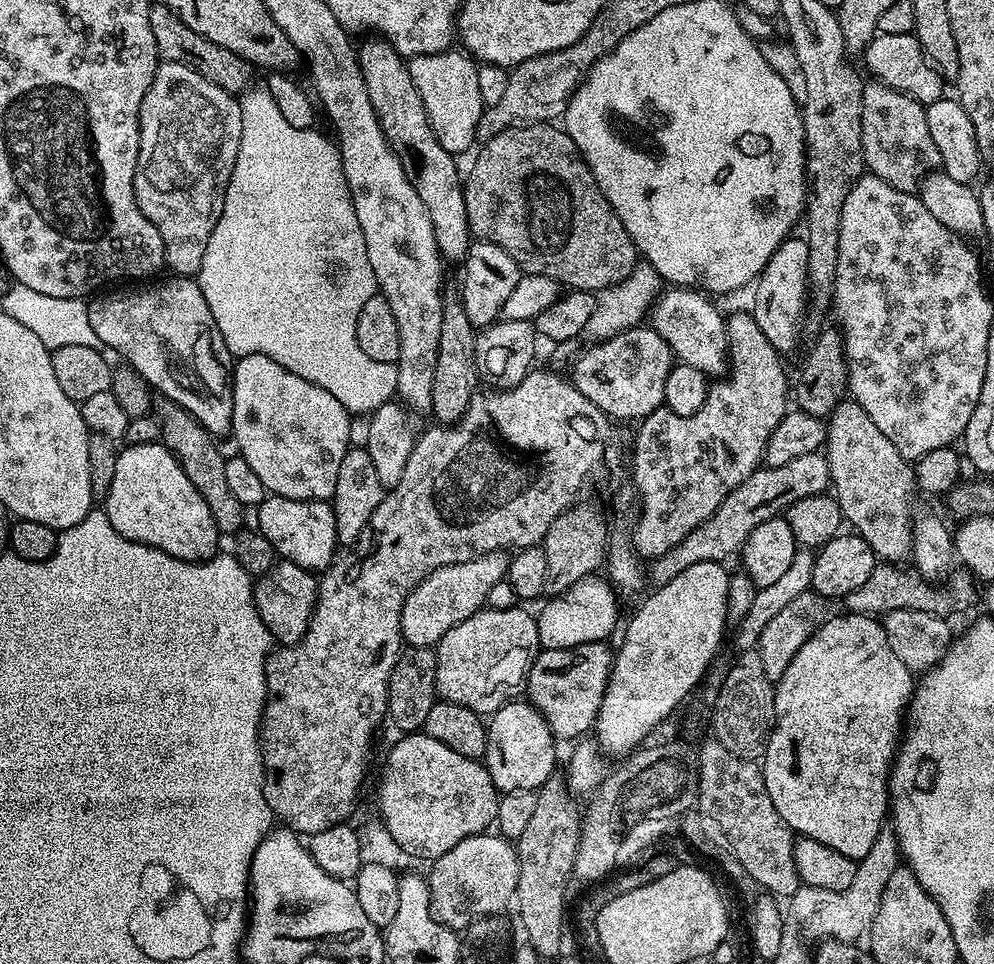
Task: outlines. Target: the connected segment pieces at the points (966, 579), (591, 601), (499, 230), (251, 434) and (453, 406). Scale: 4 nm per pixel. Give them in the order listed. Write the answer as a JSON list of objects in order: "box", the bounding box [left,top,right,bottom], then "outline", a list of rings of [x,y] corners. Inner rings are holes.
[{"box":[846,562,978,617],"outline":[[[887,562],[877,563],[874,570],[870,570],[870,578],[858,586],[846,597],[847,611],[852,614],[879,617],[890,610],[922,610],[935,616],[951,617],[951,612],[959,608],[968,608],[972,603],[977,603],[978,588],[974,585],[973,577],[967,571],[956,570],[948,577],[943,586],[937,586],[931,580],[924,580],[911,567]],[[974,584],[974,585],[972,585]]]},{"box":[536,574,618,650],"outline":[[[594,574],[579,580],[562,595],[551,597],[545,602],[536,616],[542,650],[572,649],[596,641],[603,643],[609,639],[618,622],[618,594],[607,579]]]},{"box":[463,122,638,294],"outline":[[[552,122],[518,126],[510,130],[502,130],[502,134],[494,134],[494,138],[483,141],[479,148],[480,153],[477,154],[472,169],[466,172],[466,179],[463,181],[468,230],[477,241],[493,244],[502,250],[506,250],[506,254],[510,254],[510,258],[514,258],[514,262],[519,266],[521,273],[545,275],[547,278],[556,280],[560,286],[567,286],[569,289],[578,292],[599,294],[603,288],[609,288],[618,282],[622,282],[622,278],[626,278],[635,270],[638,263],[638,253],[630,234],[626,234],[626,226],[622,226],[618,214],[614,214],[610,202],[606,202],[594,174],[589,170],[584,159],[580,157],[580,151],[576,149],[574,142],[563,127]]]},{"box":[230,354,353,501],"outline":[[[262,354],[239,357],[230,379],[234,398],[230,436],[236,439],[235,451],[250,462],[264,489],[282,498],[331,501],[338,469],[350,447],[353,421],[342,402]]]},{"box":[431,286,478,426],"outline":[[[452,286],[444,289],[444,309],[442,310],[442,338],[438,338],[438,366],[434,366],[434,390],[432,391],[431,415],[436,415],[435,423],[440,426],[457,424],[466,414],[468,403],[478,391],[478,369],[476,366],[477,329],[466,318],[464,304],[459,291]]]}]

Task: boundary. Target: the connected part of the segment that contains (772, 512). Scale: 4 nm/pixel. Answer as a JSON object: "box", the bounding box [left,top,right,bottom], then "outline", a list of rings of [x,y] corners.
{"box":[646,452,830,589],"outline":[[[820,452],[802,454],[802,458],[794,458],[794,462],[786,462],[786,466],[774,466],[756,469],[744,484],[739,484],[674,550],[666,550],[657,560],[651,561],[646,568],[646,580],[653,589],[666,586],[673,578],[678,578],[682,570],[690,570],[690,566],[698,566],[698,562],[728,562],[732,555],[739,553],[744,547],[746,538],[754,534],[754,529],[762,526],[762,522],[774,519],[781,515],[790,505],[798,502],[798,498],[810,498],[827,493],[830,488],[830,470],[828,469],[827,455]]]}

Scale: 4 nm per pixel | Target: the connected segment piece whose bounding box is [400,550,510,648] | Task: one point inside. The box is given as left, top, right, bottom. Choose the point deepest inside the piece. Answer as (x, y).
(452, 593)

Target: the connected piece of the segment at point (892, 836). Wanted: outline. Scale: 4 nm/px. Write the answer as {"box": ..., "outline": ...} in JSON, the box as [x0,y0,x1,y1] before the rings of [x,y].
{"box":[790,826,901,944],"outline":[[[886,826],[878,834],[874,846],[870,846],[870,854],[866,854],[866,858],[857,863],[854,882],[850,882],[846,890],[818,890],[802,886],[790,897],[791,923],[793,920],[806,935],[813,936],[813,941],[816,942],[841,940],[851,944],[859,941],[872,927],[878,906],[882,902],[882,890],[886,890],[890,874],[894,874],[894,870],[901,867],[901,864],[900,843],[896,841],[896,833]]]}

